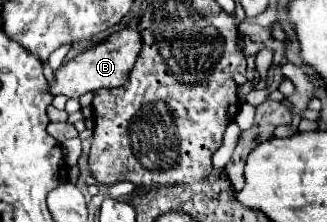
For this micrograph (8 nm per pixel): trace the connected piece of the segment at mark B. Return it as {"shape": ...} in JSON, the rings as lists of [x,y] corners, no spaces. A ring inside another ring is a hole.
{"shape":[[[129,26],[125,30],[119,30],[111,34],[105,42],[81,52],[67,64],[55,70],[55,82],[51,84],[51,94],[65,94],[67,98],[79,98],[85,92],[93,92],[99,88],[117,88],[123,86],[129,80],[129,72],[133,70],[133,64],[141,52],[141,34],[137,26]]]}

